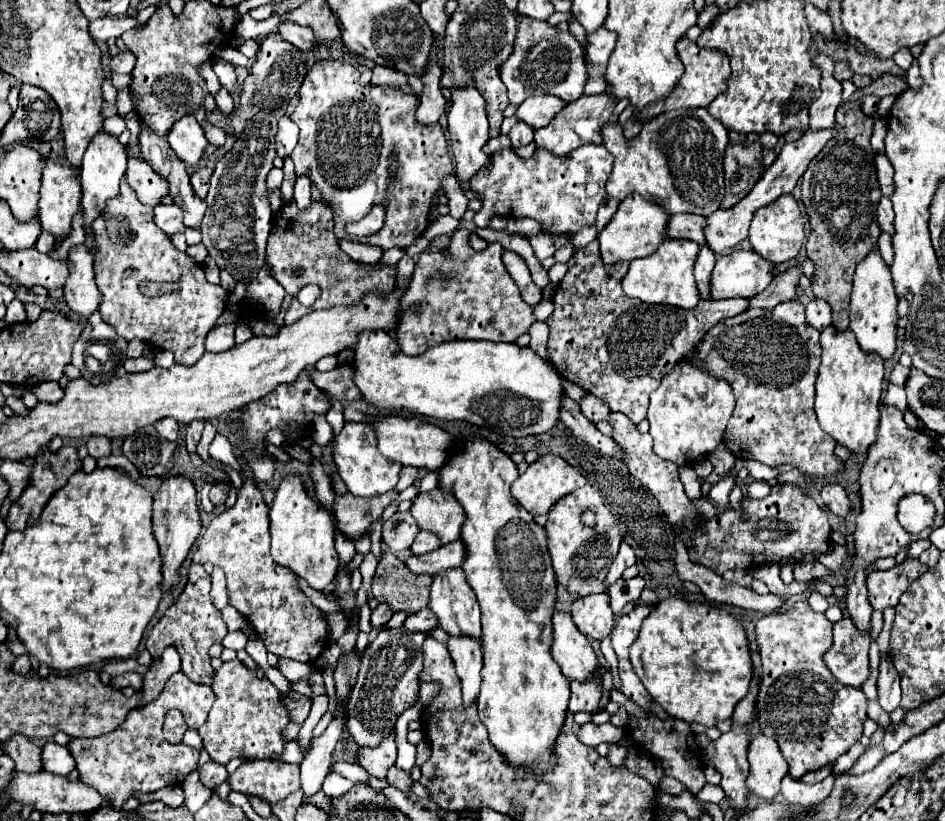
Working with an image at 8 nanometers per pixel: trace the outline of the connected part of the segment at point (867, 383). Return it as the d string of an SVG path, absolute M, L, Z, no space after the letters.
M826 327L820 335L822 363L816 379L816 415L824 433L832 435L838 445L848 447L852 453L866 453L876 441L878 427L878 405L882 393L884 359L876 353L860 349L852 331L836 331Z

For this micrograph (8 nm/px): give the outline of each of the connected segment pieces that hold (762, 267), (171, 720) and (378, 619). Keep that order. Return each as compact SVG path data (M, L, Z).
M730 251L716 259L712 271L712 297L754 297L762 293L774 277L772 263L754 251Z
M173 709L168 711L166 721L164 721L164 737L166 737L170 743L182 743L187 729L188 727L184 717L179 710Z
M380 603L374 611L372 611L372 617L370 617L370 621L372 621L372 625L384 625L390 617L392 617L392 609L386 605L386 603Z

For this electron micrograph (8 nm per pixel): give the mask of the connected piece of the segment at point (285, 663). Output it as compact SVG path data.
M278 659L278 671L288 679L288 681L300 681L300 679L310 679L314 667L312 663L300 663L294 659Z

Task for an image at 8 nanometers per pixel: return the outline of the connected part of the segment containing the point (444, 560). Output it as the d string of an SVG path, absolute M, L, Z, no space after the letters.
M454 541L448 545L442 545L440 549L426 553L426 555L410 555L406 557L406 567L414 573L428 573L428 575L436 575L440 571L448 571L448 569L458 569L460 563L464 563L464 555L466 555L466 547L462 541Z

